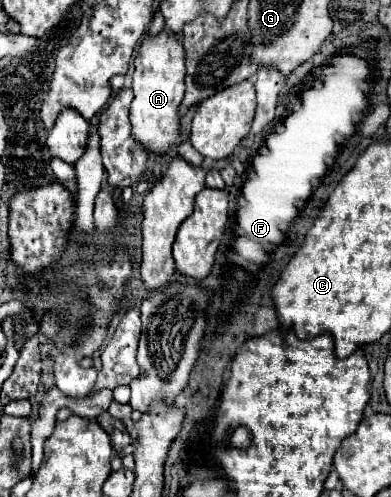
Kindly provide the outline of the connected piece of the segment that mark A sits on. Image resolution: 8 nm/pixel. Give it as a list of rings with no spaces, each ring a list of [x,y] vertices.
[[[163,29],[157,37],[145,39],[137,51],[135,57],[135,73],[133,73],[133,93],[135,99],[131,103],[129,121],[131,121],[131,135],[133,139],[147,149],[153,155],[165,155],[171,145],[177,145],[181,141],[181,117],[179,117],[179,105],[185,95],[185,51],[181,45],[181,39],[177,35],[171,35],[171,31]]]

